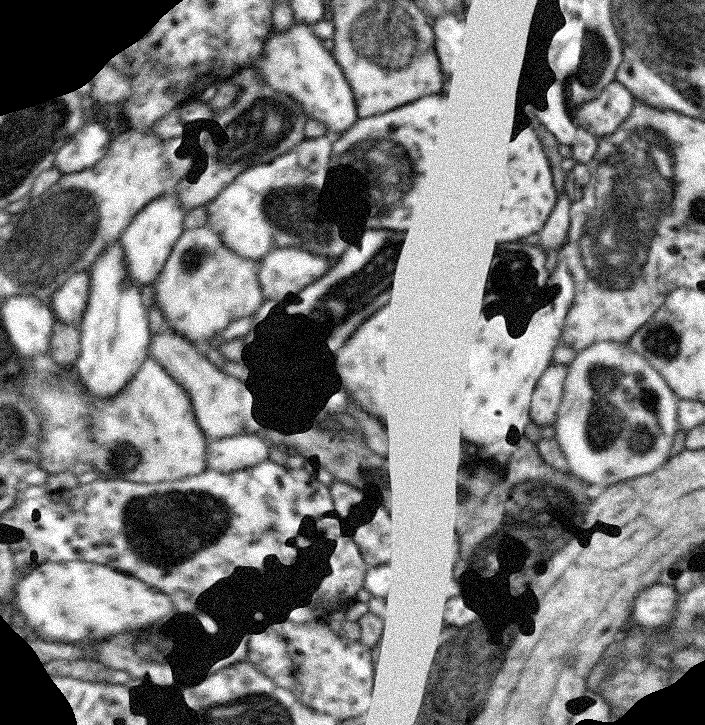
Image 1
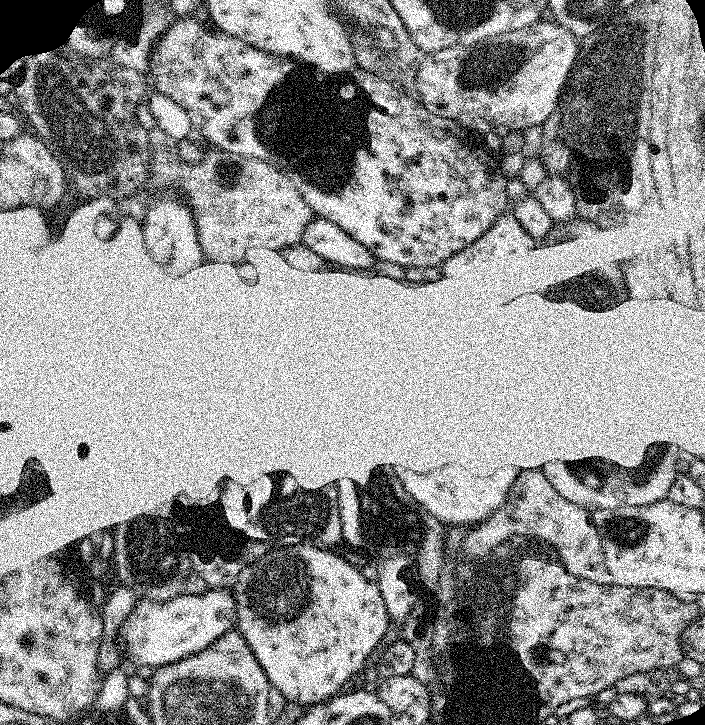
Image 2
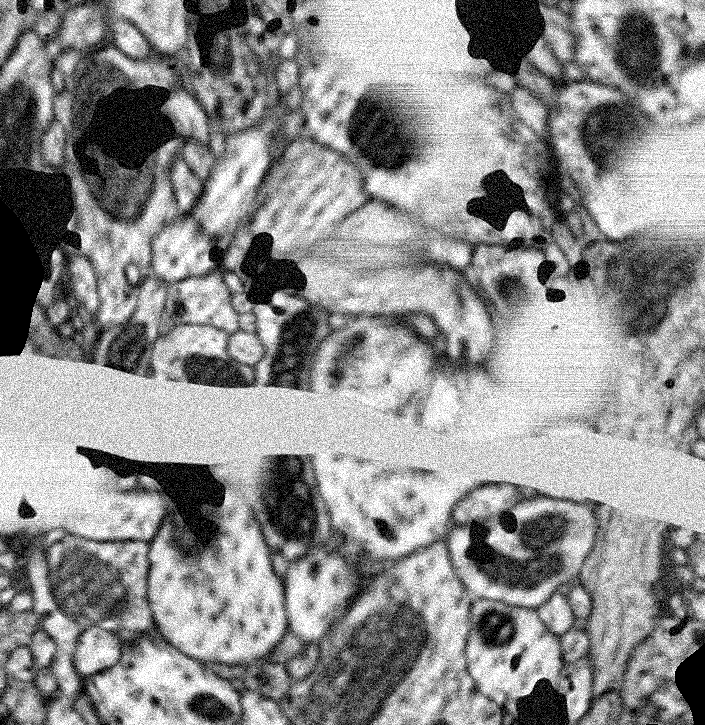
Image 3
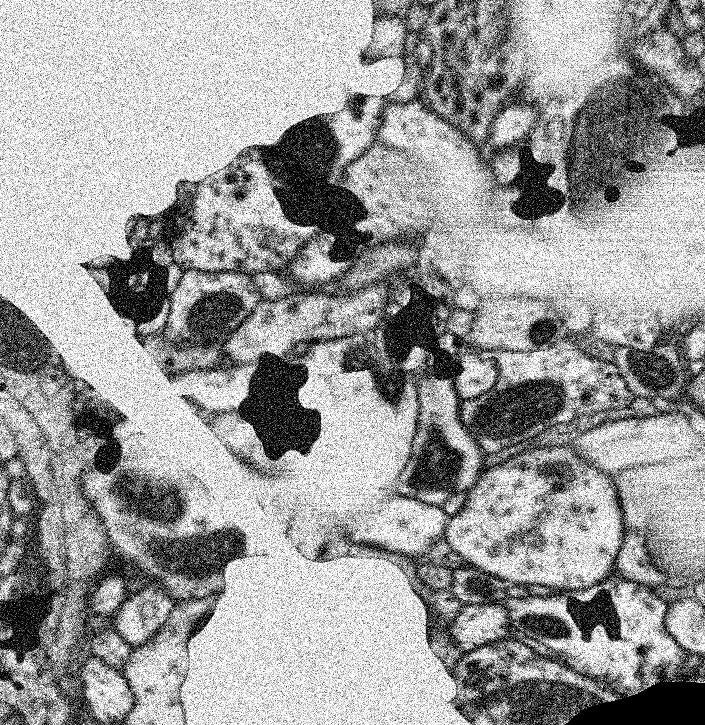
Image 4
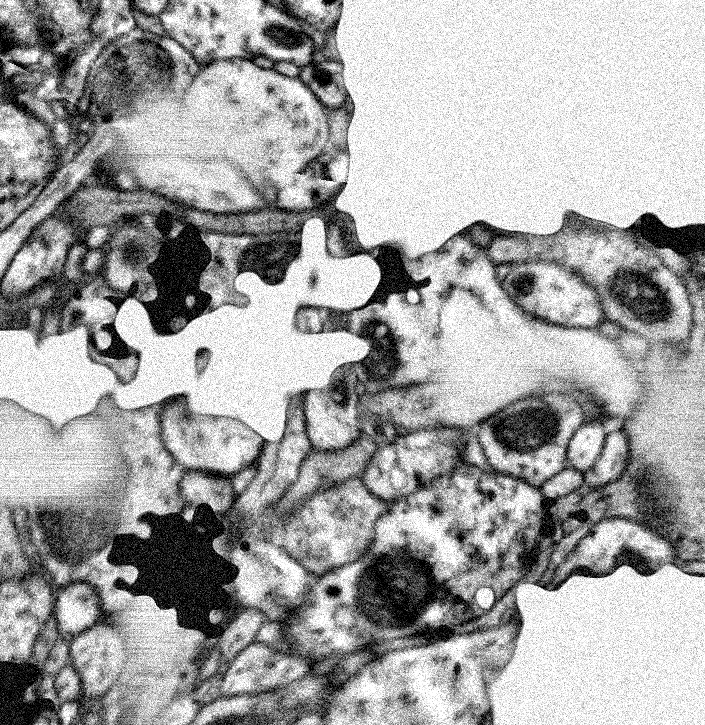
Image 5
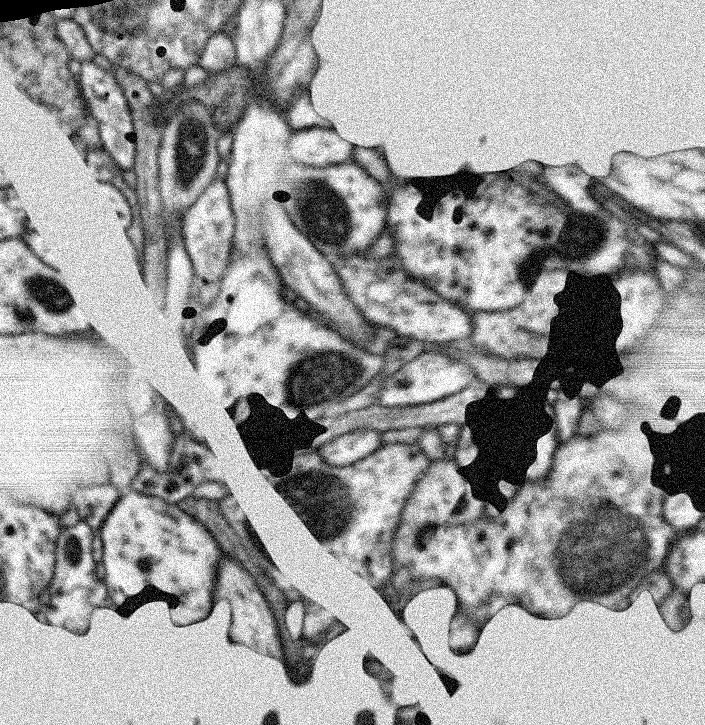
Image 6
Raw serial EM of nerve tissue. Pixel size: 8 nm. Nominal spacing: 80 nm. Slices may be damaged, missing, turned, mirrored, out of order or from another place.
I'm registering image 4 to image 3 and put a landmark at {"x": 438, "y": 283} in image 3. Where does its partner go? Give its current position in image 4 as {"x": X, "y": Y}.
{"x": 298, "y": 313}

